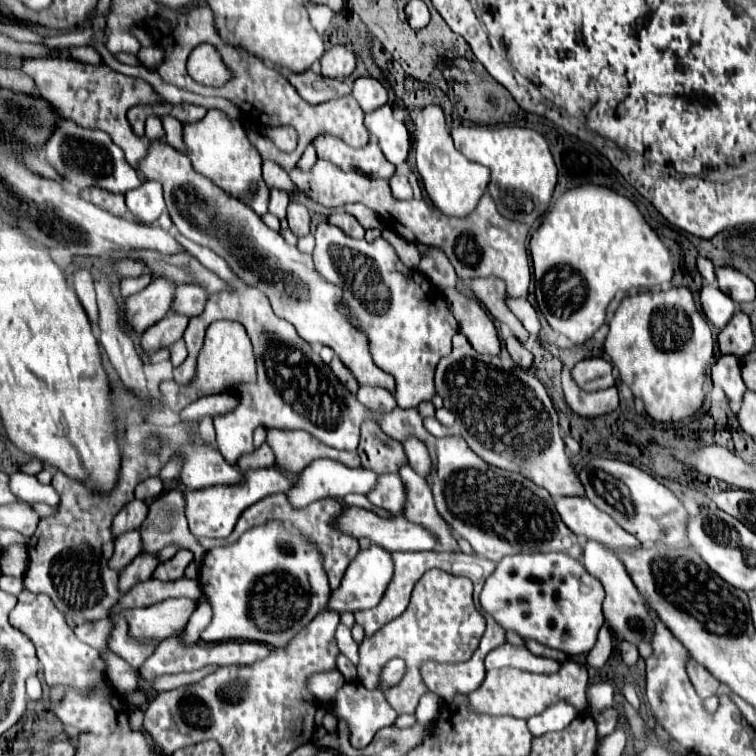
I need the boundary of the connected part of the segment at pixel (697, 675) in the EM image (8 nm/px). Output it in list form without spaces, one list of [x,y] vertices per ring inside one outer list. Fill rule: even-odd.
[[[695,660],[689,662],[687,672],[689,672],[689,678],[691,678],[691,682],[701,698],[709,698],[709,696],[715,696],[719,692],[719,686],[721,686],[719,680],[707,668],[697,664]]]

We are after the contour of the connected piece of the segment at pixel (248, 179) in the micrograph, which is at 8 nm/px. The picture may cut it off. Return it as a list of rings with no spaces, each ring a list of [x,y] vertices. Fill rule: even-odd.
[[[225,114],[225,124],[211,124],[211,122],[197,122],[197,124],[183,124],[183,136],[189,150],[189,158],[193,168],[213,180],[217,186],[225,188],[245,204],[249,204],[259,216],[267,212],[269,204],[269,188],[261,176],[261,156],[255,146],[247,140],[247,132],[239,120],[233,120]],[[257,186],[257,192],[251,194],[249,188]]]

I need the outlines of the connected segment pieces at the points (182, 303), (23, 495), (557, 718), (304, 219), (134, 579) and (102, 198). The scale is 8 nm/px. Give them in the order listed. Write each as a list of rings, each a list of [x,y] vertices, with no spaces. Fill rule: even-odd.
[[[179,284],[173,294],[173,312],[193,318],[203,312],[207,300],[207,292],[197,288],[197,284]]]
[[[13,472],[9,476],[9,488],[21,502],[45,502],[49,506],[57,504],[57,492],[53,492],[51,486],[41,484],[35,476],[23,474],[23,472]]]
[[[559,702],[549,706],[545,712],[541,712],[539,716],[533,716],[527,720],[529,730],[533,736],[541,736],[553,730],[563,730],[571,724],[571,720],[577,716],[575,708],[567,702]]]
[[[289,202],[287,208],[287,222],[289,222],[289,230],[301,238],[309,234],[309,226],[311,226],[311,214],[307,212],[305,206],[297,204],[297,202]]]
[[[139,554],[121,574],[119,574],[119,590],[121,594],[129,592],[135,584],[145,582],[151,578],[153,570],[157,568],[159,558],[153,554]]]
[[[93,188],[91,194],[89,194],[89,200],[95,206],[111,212],[113,216],[121,216],[121,218],[127,216],[127,206],[125,206],[123,196],[117,196],[117,194],[111,194],[111,192],[101,192],[101,188]]]

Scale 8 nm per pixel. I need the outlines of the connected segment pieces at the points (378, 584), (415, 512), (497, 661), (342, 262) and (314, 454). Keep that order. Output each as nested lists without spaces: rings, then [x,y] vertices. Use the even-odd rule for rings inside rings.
[[[375,544],[367,550],[361,550],[355,560],[349,564],[343,582],[337,590],[331,592],[327,610],[343,614],[343,612],[357,612],[357,610],[367,610],[367,608],[375,608],[385,592],[385,588],[389,586],[389,580],[393,578],[393,560],[391,554],[385,552],[383,548],[377,548]]]
[[[403,464],[397,474],[401,476],[401,480],[405,484],[405,506],[403,506],[401,514],[409,522],[419,524],[425,530],[433,532],[439,546],[449,546],[451,550],[459,552],[457,538],[453,536],[449,524],[439,516],[439,512],[433,504],[431,486],[427,484],[427,480],[417,476],[417,472],[413,472],[413,468],[409,468],[407,464]]]
[[[501,644],[487,654],[485,668],[491,670],[505,667],[521,668],[521,670],[527,670],[533,674],[553,674],[553,672],[559,672],[561,664],[551,658],[535,656],[525,646]]]
[[[321,222],[315,240],[315,270],[331,284],[343,288],[345,306],[369,336],[373,360],[407,362],[407,366],[389,366],[389,372],[397,380],[397,404],[401,408],[413,408],[419,406],[419,402],[431,400],[435,396],[435,366],[451,352],[451,338],[459,330],[439,288],[421,272],[407,268],[399,260],[395,248],[383,238],[377,238],[375,242],[353,240],[343,236],[337,226]]]
[[[269,428],[267,444],[271,446],[275,454],[275,466],[291,474],[299,474],[309,462],[317,458],[333,458],[333,460],[343,462],[349,468],[361,466],[357,452],[343,452],[343,450],[329,448],[305,430]]]

